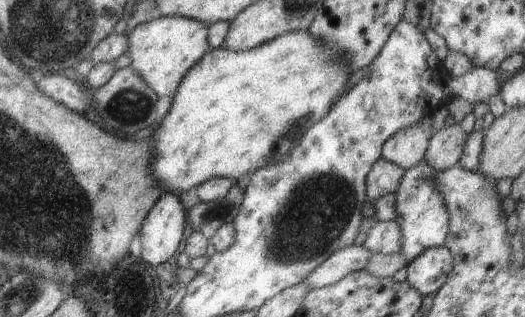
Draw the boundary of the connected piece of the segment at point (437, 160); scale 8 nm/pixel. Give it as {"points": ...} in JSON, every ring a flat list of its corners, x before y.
{"points":[[452,124,450,128,436,130,436,134,428,142,424,162,428,162,428,166,432,166,434,172,448,170,448,168,456,166,460,160,466,136,468,134,458,124]]}

